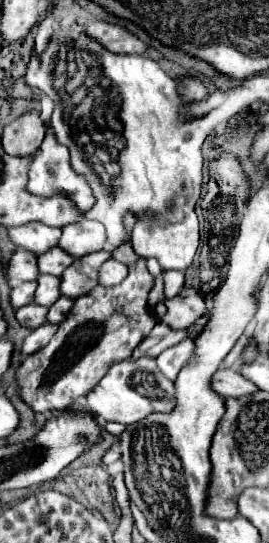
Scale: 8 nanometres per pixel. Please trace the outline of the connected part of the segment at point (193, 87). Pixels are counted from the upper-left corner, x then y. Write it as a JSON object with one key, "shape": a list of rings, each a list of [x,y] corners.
{"shape":[[[186,77],[180,81],[180,87],[178,87],[178,93],[184,97],[184,101],[200,101],[208,95],[206,87],[202,87],[202,83],[194,77]]]}

